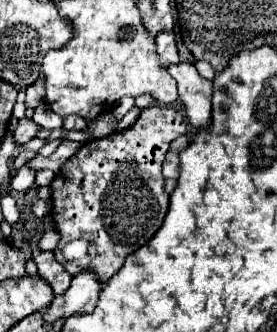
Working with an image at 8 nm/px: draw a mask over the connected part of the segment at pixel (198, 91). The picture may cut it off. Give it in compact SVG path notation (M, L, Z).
M178 63L170 65L168 73L178 83L180 101L186 107L188 121L196 127L208 127L210 123L210 109L212 109L212 81L200 77L192 63Z

